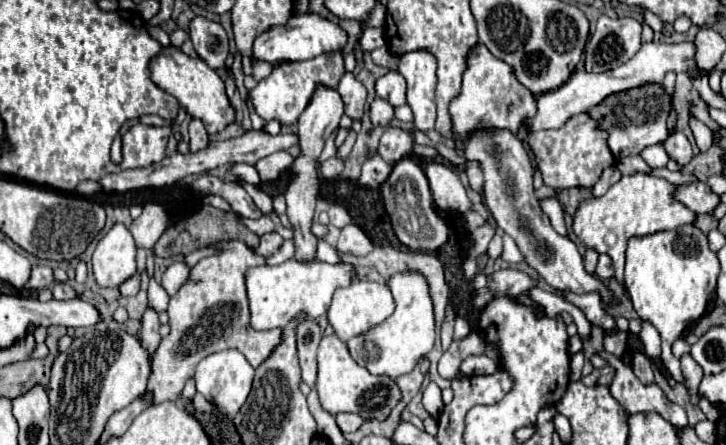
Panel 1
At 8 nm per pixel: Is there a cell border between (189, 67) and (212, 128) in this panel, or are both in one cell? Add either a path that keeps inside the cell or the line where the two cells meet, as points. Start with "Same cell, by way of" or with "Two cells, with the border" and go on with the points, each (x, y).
Same cell, by way of (213, 108), (214, 126)

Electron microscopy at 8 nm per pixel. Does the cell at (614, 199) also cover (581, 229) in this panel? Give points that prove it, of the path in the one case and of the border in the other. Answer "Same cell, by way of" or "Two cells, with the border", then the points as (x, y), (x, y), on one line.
Same cell, by way of (590, 208)

